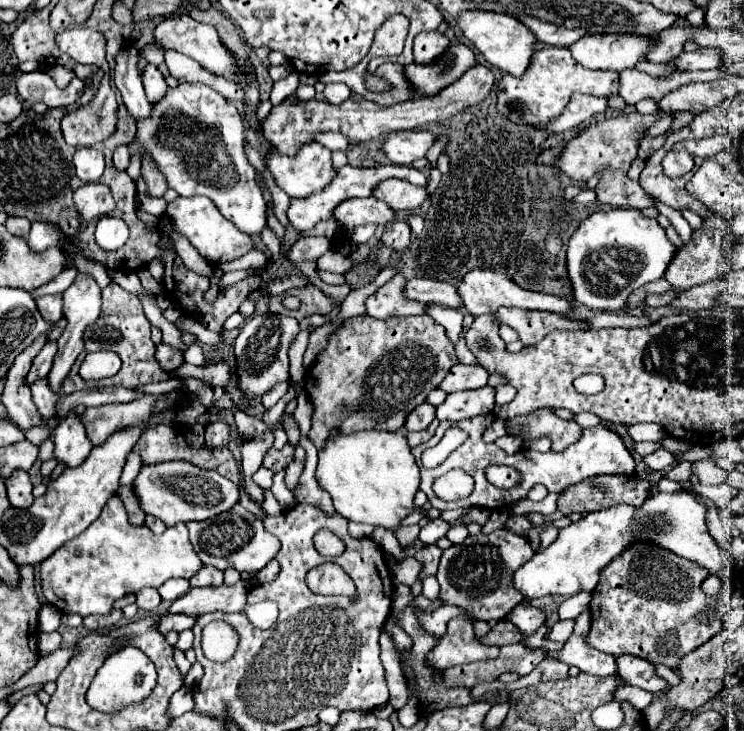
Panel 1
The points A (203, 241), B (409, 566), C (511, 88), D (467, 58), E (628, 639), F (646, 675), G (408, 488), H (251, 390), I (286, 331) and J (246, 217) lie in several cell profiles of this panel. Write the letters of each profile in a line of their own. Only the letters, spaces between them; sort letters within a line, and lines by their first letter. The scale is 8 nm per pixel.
A
B
C
D
E
F
G
H I
J

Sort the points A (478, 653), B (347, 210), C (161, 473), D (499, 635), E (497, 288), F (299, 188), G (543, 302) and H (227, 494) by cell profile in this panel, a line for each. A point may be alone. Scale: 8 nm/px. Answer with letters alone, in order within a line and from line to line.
A
B
C H
D
E G
F

